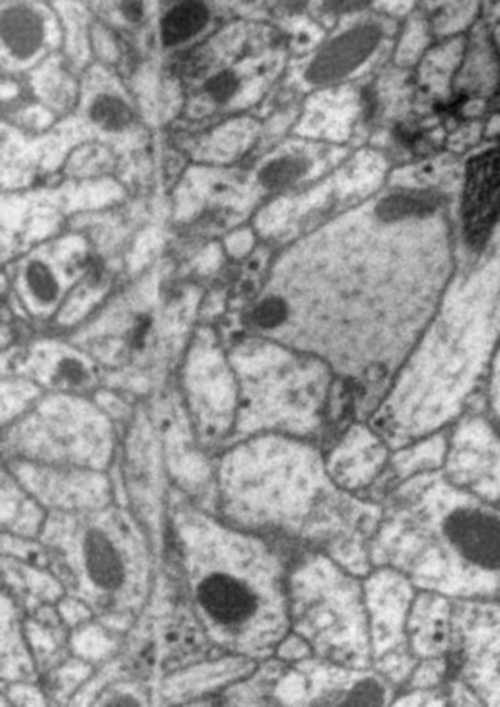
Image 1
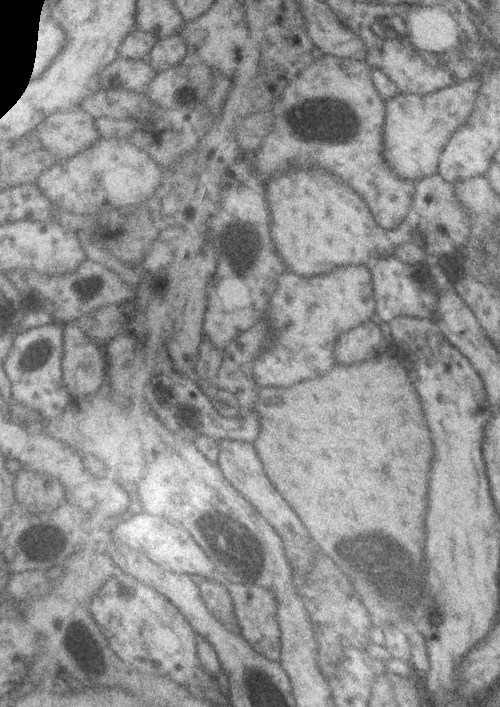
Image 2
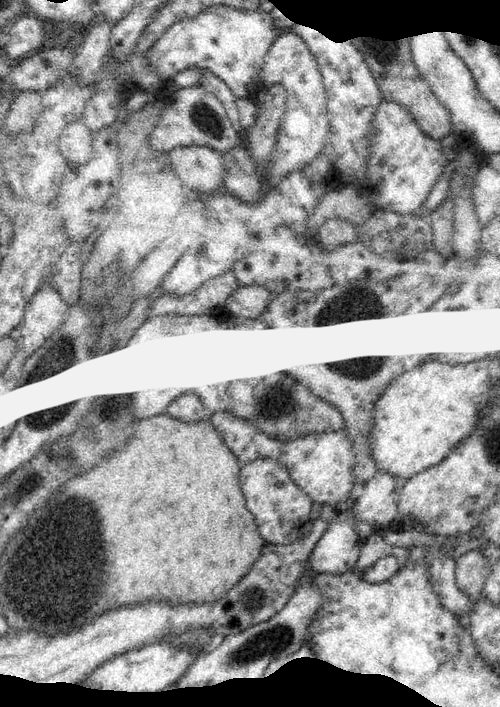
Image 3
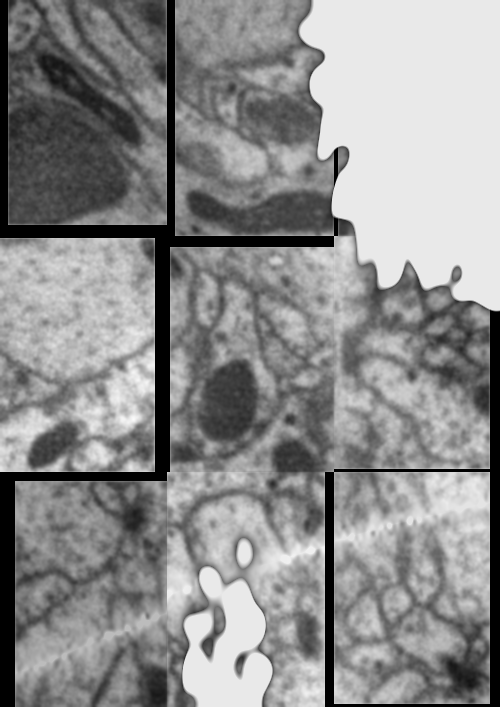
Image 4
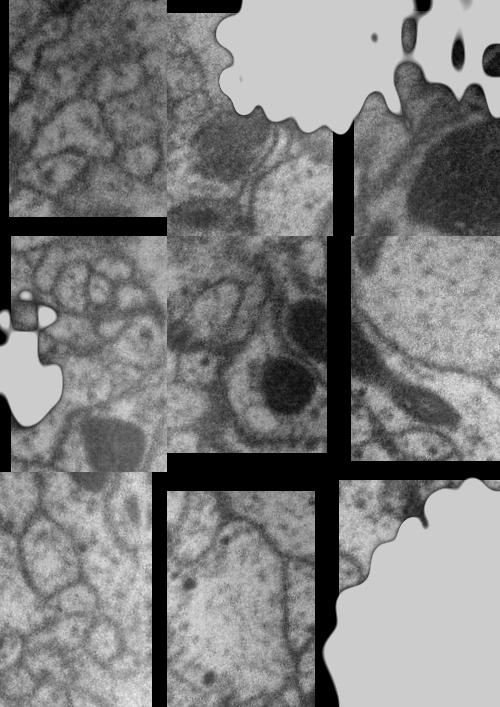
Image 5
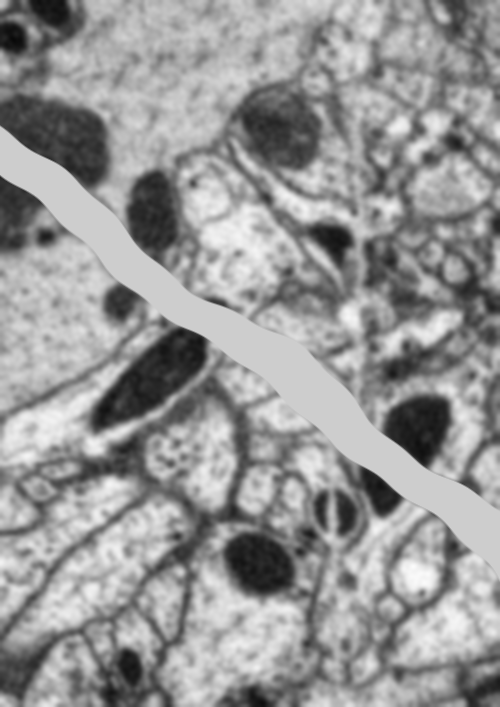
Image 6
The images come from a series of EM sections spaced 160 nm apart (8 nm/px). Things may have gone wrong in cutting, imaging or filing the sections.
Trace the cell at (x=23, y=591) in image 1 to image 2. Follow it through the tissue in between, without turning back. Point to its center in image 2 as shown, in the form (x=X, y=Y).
(x=133, y=74)

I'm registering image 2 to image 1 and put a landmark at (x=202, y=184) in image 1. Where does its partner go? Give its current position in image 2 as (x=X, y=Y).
(x=151, y=500)

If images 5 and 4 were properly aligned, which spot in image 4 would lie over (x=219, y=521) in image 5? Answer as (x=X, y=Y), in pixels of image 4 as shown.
(x=260, y=499)

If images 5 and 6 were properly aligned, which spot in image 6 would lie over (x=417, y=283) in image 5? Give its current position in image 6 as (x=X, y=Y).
(x=84, y=311)

